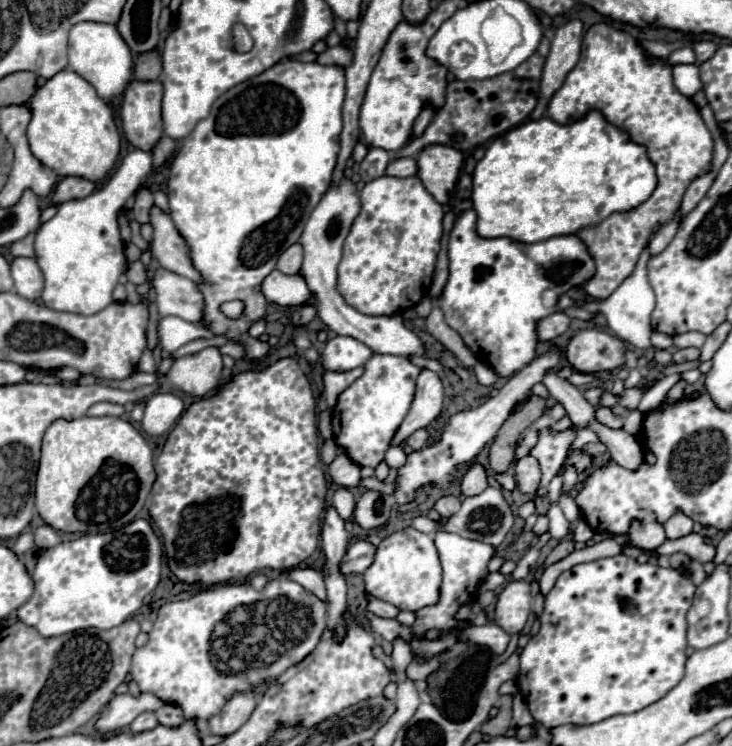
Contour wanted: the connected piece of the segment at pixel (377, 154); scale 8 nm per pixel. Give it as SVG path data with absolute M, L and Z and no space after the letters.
M370 149L368 155L364 157L364 161L360 163L360 179L362 181L372 181L372 179L378 179L384 175L386 167L390 163L390 153L384 151L384 149Z

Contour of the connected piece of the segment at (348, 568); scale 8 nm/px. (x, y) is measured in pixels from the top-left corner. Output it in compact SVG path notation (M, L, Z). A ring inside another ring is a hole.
M356 541L350 545L350 549L346 551L344 559L342 559L342 573L364 573L372 561L374 561L374 551L376 545L368 543L368 541Z

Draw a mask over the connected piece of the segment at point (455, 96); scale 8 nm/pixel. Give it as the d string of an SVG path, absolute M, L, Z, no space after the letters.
M536 51L526 63L522 63L514 71L502 73L494 79L484 79L484 81L452 79L452 81L448 81L446 101L442 107L436 109L432 123L426 127L426 131L420 137L414 137L410 143L406 143L394 155L394 159L418 155L424 147L434 145L434 143L448 145L458 151L470 151L478 145L484 145L484 143L496 139L498 135L504 135L512 127L524 123L536 107L544 59L546 59L546 53Z

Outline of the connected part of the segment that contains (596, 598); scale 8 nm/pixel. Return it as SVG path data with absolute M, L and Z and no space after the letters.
M614 555L606 559L598 559L592 563L580 563L572 569L564 571L558 579L552 591L546 595L546 609L540 617L540 631L530 639L530 643L520 653L520 675L518 675L518 689L522 697L528 703L528 709L534 717L534 721L546 729L554 729L560 725L592 725L598 721L604 721L612 715L620 713L634 713L650 703L662 699L684 675L684 663L686 663L686 611L690 609L692 597L694 597L694 583L690 577L678 569L664 569L654 563L638 563L632 557L626 555Z

